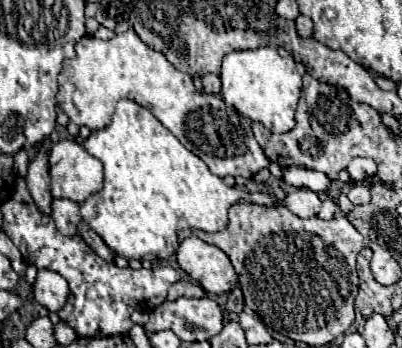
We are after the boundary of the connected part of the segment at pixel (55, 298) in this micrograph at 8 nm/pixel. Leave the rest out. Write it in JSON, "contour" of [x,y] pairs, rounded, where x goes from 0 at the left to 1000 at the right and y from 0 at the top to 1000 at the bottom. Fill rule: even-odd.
{"contour":[[[100,770],[85,810],[85,856],[124,897],[144,897],[169,856],[169,810],[134,776]]]}

